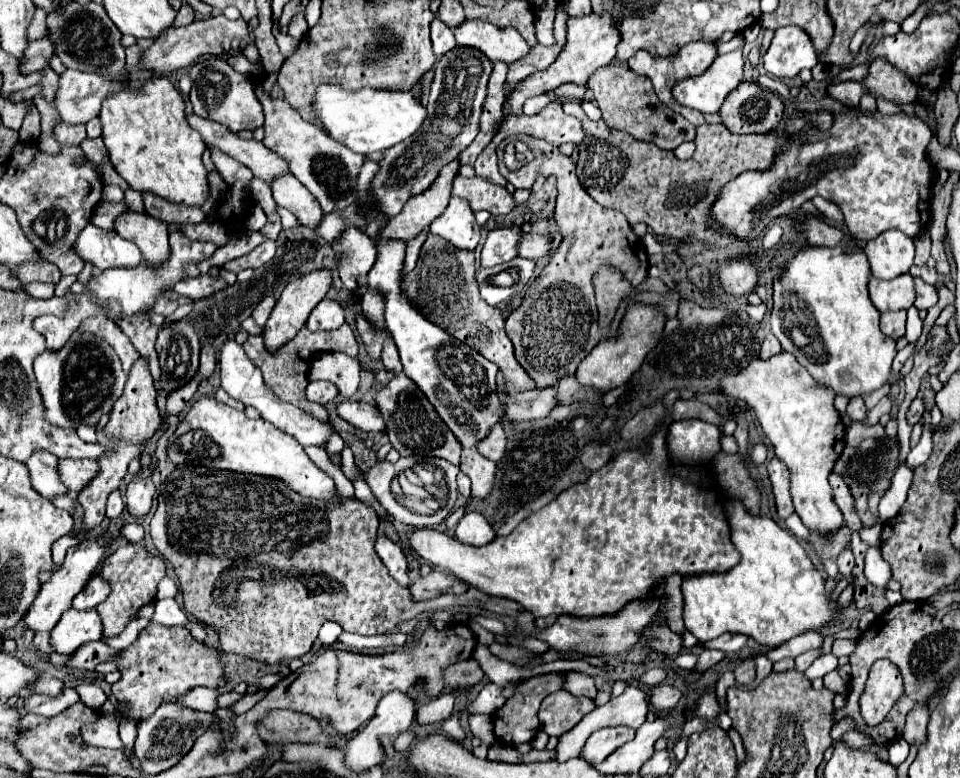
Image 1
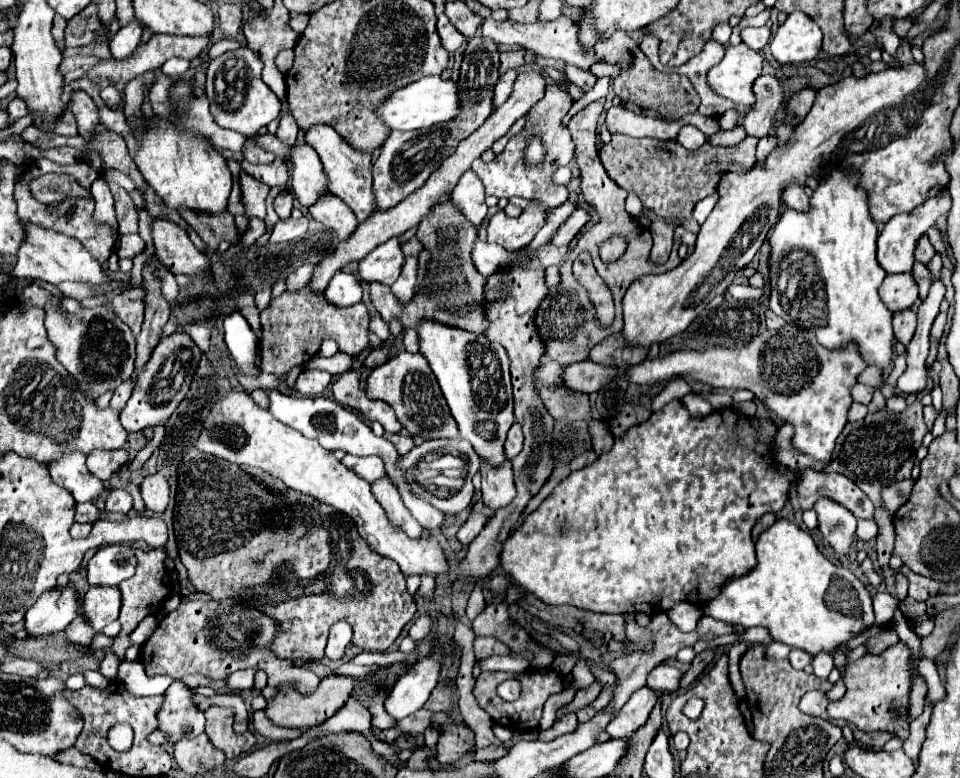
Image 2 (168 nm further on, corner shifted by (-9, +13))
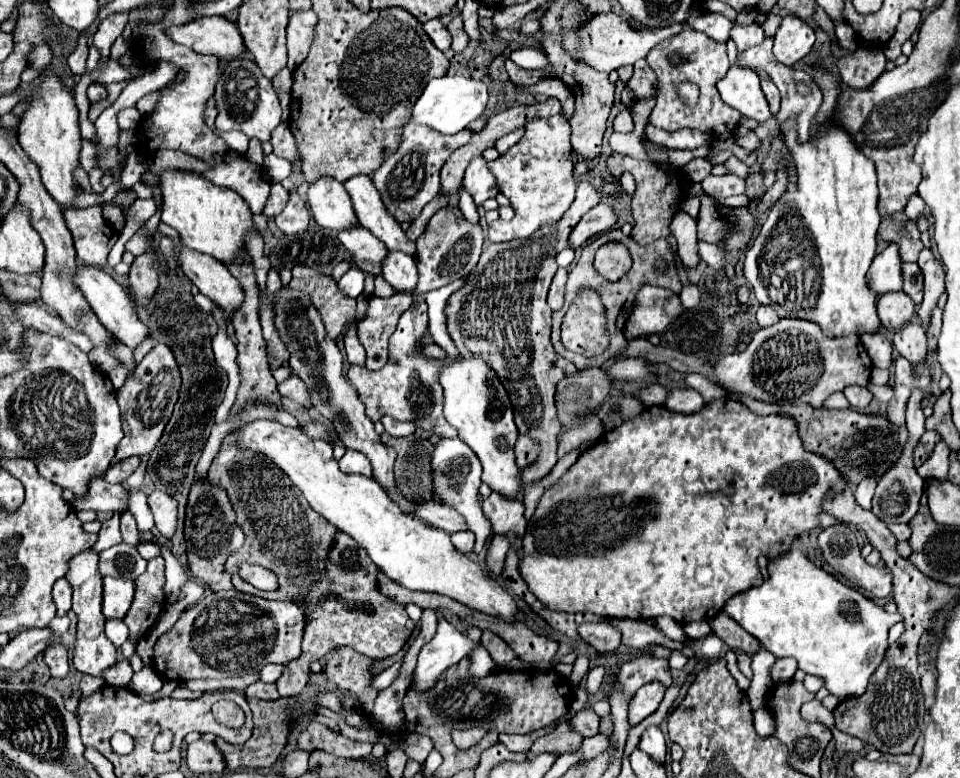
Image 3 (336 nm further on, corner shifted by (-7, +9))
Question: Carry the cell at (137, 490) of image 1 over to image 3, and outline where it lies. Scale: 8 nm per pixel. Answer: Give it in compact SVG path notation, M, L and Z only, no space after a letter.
M152 491L148 495L148 505L154 513L154 521L156 521L156 529L164 535L164 537L172 537L174 529L176 529L176 507L178 503L164 491Z

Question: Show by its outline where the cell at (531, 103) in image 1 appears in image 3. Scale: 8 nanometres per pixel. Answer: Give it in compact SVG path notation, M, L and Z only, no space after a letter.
M552 115L546 119L534 117L526 125L524 137L496 161L490 161L488 169L492 169L492 175L498 181L498 191L510 199L510 205L516 213L512 221L496 219L488 225L488 239L492 243L526 239L536 229L560 221L560 217L572 205L578 187L572 177L574 163L568 119L562 115Z

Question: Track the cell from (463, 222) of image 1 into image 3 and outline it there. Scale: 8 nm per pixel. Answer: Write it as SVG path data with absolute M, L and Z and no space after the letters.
M482 155L470 161L470 165L468 165L466 173L464 173L462 187L472 195L472 199L474 199L476 205L482 205L486 199L498 195L496 179L494 179L494 175L488 171L486 159L484 159Z

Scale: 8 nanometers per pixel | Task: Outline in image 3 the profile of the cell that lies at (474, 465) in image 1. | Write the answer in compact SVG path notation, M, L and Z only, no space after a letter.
M492 491L490 497L482 501L482 509L492 523L492 531L508 535L510 543L518 545L520 557L522 557L522 541L518 541L518 535L524 535L526 531L526 519L522 517L524 505L516 499L510 499Z

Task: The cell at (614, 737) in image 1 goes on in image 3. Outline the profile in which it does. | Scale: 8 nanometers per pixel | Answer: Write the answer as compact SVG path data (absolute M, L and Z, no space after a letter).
M652 681L634 693L634 697L630 699L630 705L628 705L628 723L632 727L658 709L658 705L664 697L664 689L666 689L664 685L660 685L658 681Z

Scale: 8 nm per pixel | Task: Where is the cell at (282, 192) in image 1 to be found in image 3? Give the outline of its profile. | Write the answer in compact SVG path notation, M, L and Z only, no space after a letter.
M362 225L340 231L338 239L348 249L348 253L352 255L352 261L358 269L362 269L364 273L380 275L380 261L388 253L388 249L384 247L382 241L376 241L376 237Z

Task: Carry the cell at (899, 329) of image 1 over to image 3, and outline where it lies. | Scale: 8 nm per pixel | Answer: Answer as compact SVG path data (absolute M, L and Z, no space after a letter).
M910 321L902 329L898 329L894 333L892 343L894 343L894 349L902 357L906 357L912 365L924 363L924 357L926 357L926 333L924 333L920 323Z

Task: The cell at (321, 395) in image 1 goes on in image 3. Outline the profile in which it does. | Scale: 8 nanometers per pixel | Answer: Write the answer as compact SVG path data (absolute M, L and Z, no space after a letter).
M298 375L288 377L284 383L280 383L278 391L280 391L280 395L284 395L284 397L300 403L300 405L304 405L306 409L312 407L312 397L308 395L308 389L304 387L304 381Z

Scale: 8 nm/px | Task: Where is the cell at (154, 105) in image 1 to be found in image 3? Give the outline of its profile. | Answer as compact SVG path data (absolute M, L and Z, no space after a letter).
M164 169L158 173L162 191L162 221L180 233L182 245L208 253L222 263L232 263L244 249L244 231L252 229L252 213L236 191L212 185L202 173Z

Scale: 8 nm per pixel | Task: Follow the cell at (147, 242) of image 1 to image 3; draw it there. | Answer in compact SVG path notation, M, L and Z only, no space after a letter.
M184 245L178 247L178 265L182 273L200 289L202 295L216 301L228 313L240 307L244 293L230 271L210 255L196 253Z

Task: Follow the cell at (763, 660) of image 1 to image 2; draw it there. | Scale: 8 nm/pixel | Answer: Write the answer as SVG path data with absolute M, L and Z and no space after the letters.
M736 643L736 645L732 645L728 649L728 655L730 655L730 681L732 681L732 685L736 685L736 667L738 667L740 657L746 653L746 649L748 649L746 643Z

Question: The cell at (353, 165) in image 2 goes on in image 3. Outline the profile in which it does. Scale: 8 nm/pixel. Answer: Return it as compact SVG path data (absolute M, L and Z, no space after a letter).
M356 175L344 181L344 189L352 199L356 219L372 235L376 235L390 251L404 251L414 255L416 245L406 239L402 225L386 211L378 189L368 175Z

